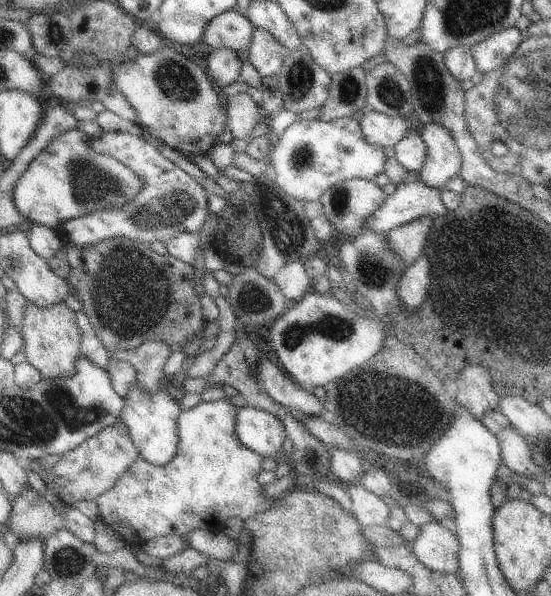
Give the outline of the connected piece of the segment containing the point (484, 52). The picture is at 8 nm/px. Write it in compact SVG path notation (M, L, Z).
M514 26L491 35L473 47L473 59L477 71L485 75L500 66L505 67L524 39L524 32Z

